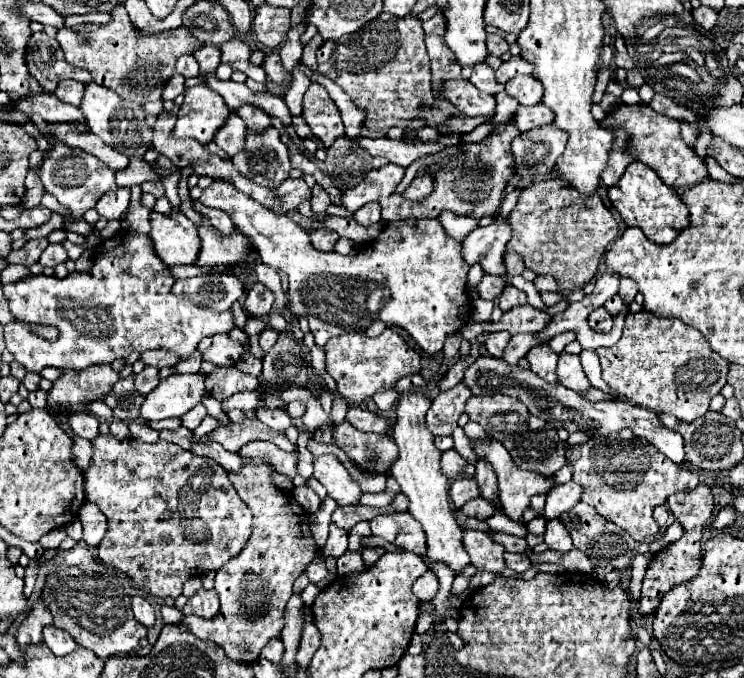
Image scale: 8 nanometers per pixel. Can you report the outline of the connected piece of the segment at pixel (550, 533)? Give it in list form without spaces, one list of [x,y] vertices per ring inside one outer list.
[[[552,519],[546,523],[546,533],[544,533],[544,541],[550,549],[554,551],[560,551],[560,553],[568,553],[574,545],[572,545],[572,539],[566,531],[566,527],[562,525],[562,521],[558,519]]]

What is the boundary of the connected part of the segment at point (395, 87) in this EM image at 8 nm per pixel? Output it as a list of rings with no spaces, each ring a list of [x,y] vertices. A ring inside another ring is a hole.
[[[380,15],[344,39],[326,41],[318,49],[318,73],[340,85],[352,101],[366,111],[366,119],[382,119],[390,115],[416,119],[416,109],[420,107],[436,107],[446,115],[456,113],[454,105],[438,101],[432,95],[424,29],[420,19],[412,15],[404,19],[382,19]]]

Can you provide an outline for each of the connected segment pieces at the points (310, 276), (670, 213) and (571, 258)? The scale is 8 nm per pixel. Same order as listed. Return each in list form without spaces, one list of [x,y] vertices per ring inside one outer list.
[[[214,179],[214,183],[202,191],[200,203],[226,211],[232,221],[244,231],[244,235],[248,235],[250,241],[256,245],[260,259],[276,271],[284,271],[288,275],[290,313],[294,317],[304,315],[308,319],[310,331],[316,339],[316,345],[320,347],[324,347],[326,341],[334,335],[366,331],[372,321],[380,319],[386,325],[398,325],[406,329],[426,353],[434,355],[442,349],[446,335],[460,331],[470,317],[472,305],[466,291],[466,275],[470,271],[470,265],[462,257],[460,243],[444,231],[438,219],[410,217],[404,221],[394,221],[382,229],[382,233],[372,241],[370,247],[366,247],[354,257],[346,257],[338,253],[316,251],[310,245],[308,233],[300,225],[296,225],[290,217],[274,215],[258,201],[236,191],[236,187],[228,179]]]
[[[634,161],[632,165],[626,167],[620,181],[608,189],[608,197],[614,205],[614,209],[620,213],[622,221],[628,227],[640,227],[652,243],[666,245],[666,243],[674,241],[676,235],[688,225],[688,207],[682,203],[678,191],[668,187],[656,175],[656,171],[648,169],[640,161]]]
[[[556,177],[534,181],[524,189],[508,221],[512,227],[508,249],[518,251],[536,275],[554,275],[560,291],[574,291],[592,281],[608,245],[620,233],[618,221],[604,207],[598,193],[584,197],[572,187],[564,187]]]

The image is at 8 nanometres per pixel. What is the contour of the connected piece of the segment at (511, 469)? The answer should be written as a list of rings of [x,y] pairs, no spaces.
[[[492,439],[490,443],[474,441],[474,447],[476,447],[476,455],[480,459],[486,459],[496,471],[498,495],[506,517],[510,517],[516,523],[522,523],[522,513],[530,505],[530,497],[548,491],[552,487],[554,477],[544,479],[538,473],[518,469],[510,453],[496,439]]]

